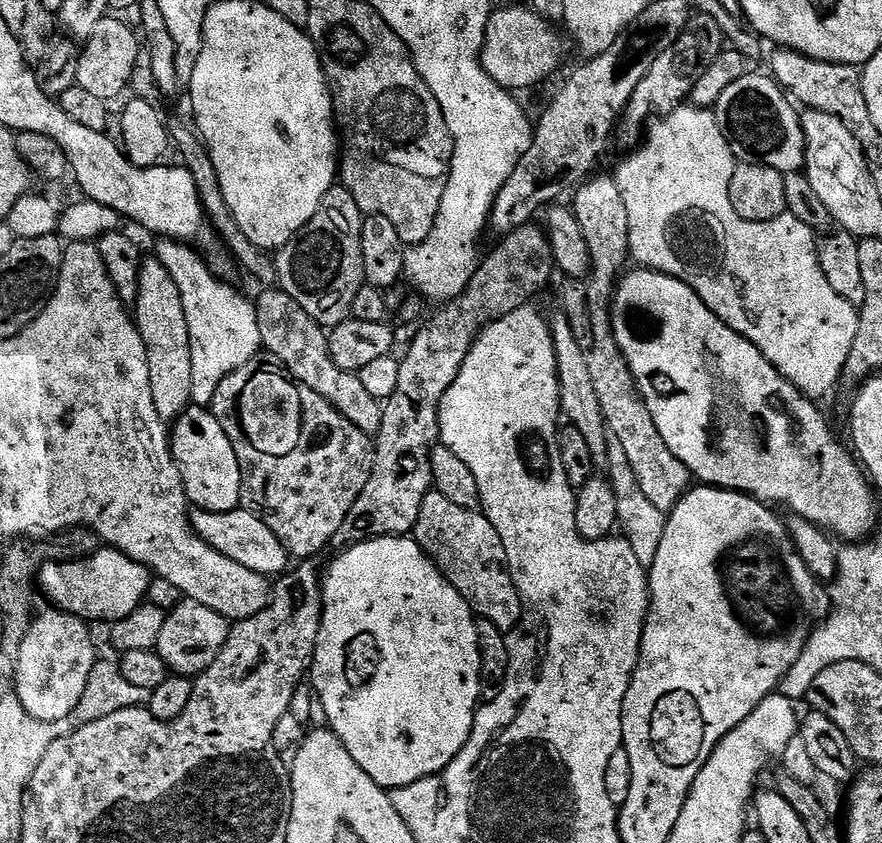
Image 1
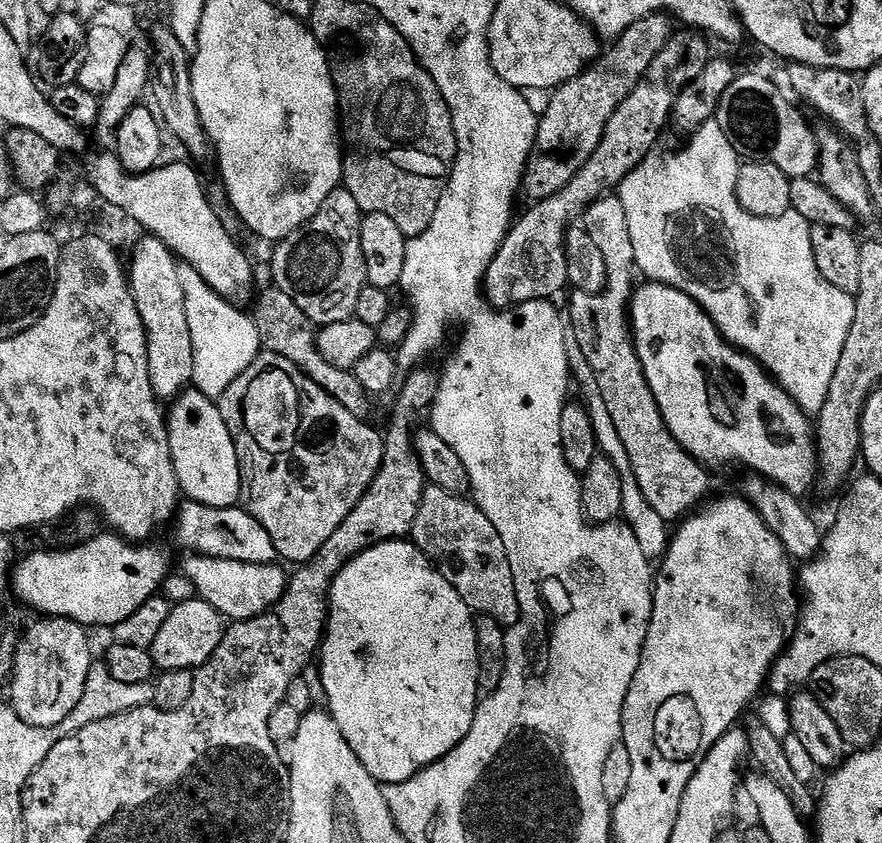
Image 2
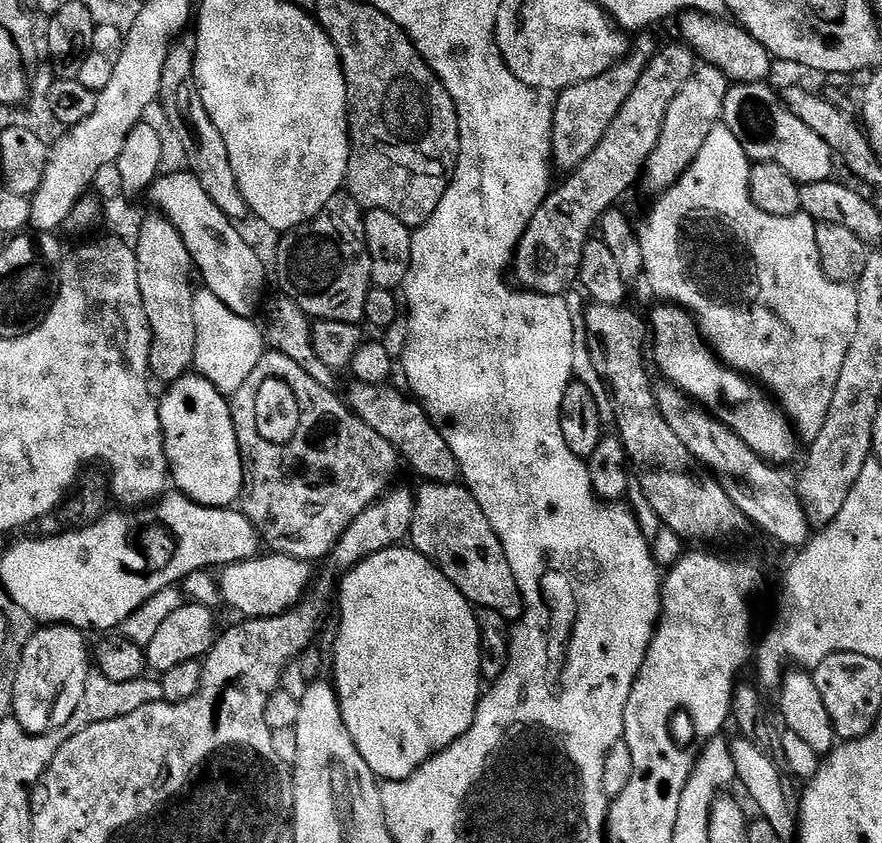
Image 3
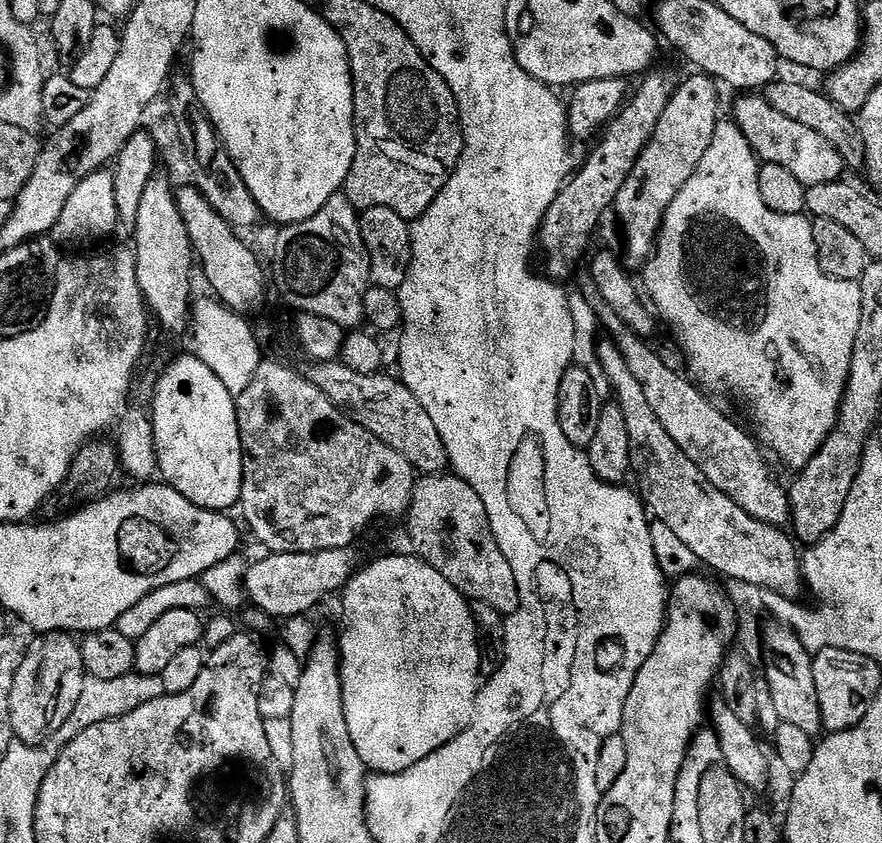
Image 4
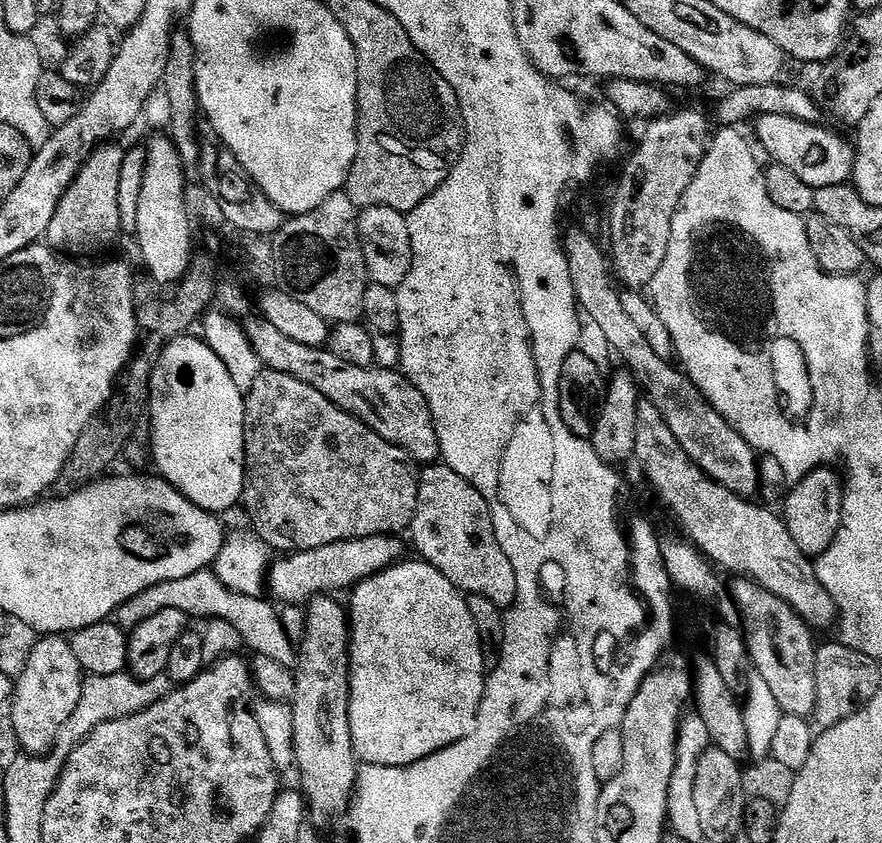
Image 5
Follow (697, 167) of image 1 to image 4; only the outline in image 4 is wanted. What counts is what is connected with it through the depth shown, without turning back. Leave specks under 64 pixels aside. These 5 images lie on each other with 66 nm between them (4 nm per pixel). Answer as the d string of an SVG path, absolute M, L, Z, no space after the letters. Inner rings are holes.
M721 119L720 125L714 130L714 142L710 142L710 150L706 150L702 162L698 162L698 170L694 170L694 178L690 178L690 182L686 182L686 186L678 190L678 198L674 198L665 214L655 252L642 269L642 288L655 315L672 327L672 332L688 359L688 368L693 372L691 375L695 383L705 389L713 388L716 392L733 392L738 399L745 400L748 412L756 423L754 432L759 443L769 453L772 451L782 463L789 464L792 470L799 470L805 468L818 454L818 450L834 430L836 419L840 417L840 403L850 378L854 338L858 338L858 326L862 322L862 290L857 281L835 280L824 273L818 262L818 246L814 246L812 220L807 215L774 214L774 210L770 210L766 202L762 202L762 194L758 191L760 166L761 161L750 142L746 142L740 127L731 119Z

